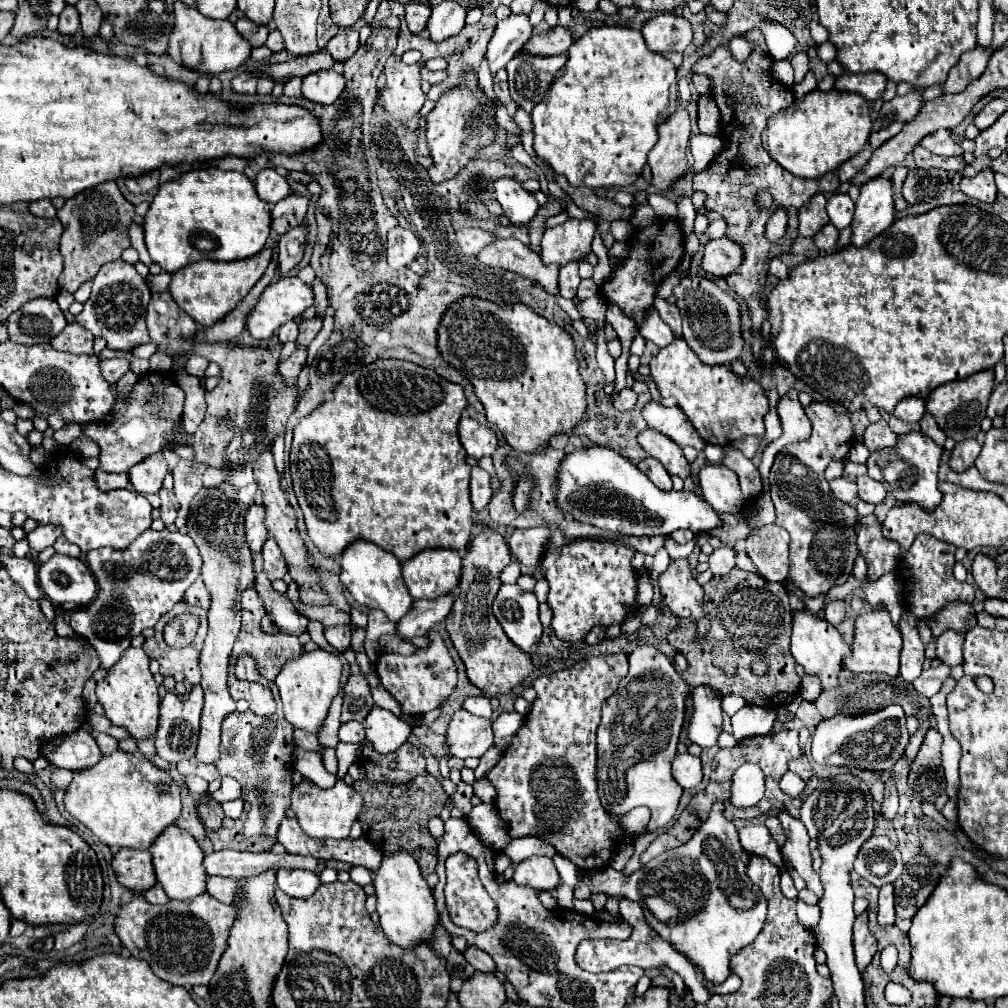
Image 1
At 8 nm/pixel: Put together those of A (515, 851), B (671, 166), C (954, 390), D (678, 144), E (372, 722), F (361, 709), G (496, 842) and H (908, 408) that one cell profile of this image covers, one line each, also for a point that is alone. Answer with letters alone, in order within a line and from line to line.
A
B D
C
E
F
G
H

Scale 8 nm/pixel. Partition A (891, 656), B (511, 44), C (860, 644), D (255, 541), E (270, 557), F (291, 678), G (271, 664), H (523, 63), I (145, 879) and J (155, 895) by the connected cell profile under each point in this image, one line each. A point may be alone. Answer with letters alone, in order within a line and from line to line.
A C
B
D
E
F
G
H
I
J

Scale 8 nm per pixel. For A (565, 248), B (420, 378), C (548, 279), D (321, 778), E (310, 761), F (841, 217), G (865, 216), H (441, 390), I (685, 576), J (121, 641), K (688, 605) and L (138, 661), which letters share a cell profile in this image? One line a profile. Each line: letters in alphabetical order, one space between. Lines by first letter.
A
B H
C
D E
F
G
I K
J
L

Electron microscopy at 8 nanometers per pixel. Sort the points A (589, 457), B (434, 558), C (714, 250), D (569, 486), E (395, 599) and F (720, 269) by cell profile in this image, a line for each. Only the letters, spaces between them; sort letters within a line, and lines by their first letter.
A D
B
C F
E

